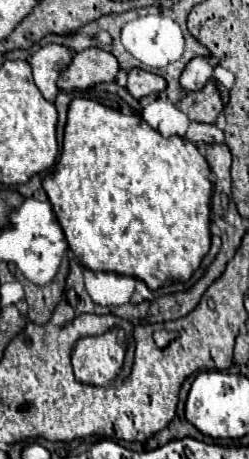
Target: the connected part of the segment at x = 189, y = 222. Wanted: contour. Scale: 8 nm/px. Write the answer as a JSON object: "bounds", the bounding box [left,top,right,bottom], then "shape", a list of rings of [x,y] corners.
{"bounds":[43,98,211,290],"shape":[[[77,98],[69,106],[63,152],[53,172],[43,180],[53,212],[65,232],[69,248],[91,272],[117,272],[143,280],[149,290],[173,281],[186,282],[209,252],[211,168],[199,148],[181,138],[163,138],[139,114],[123,114],[95,100]]]}

